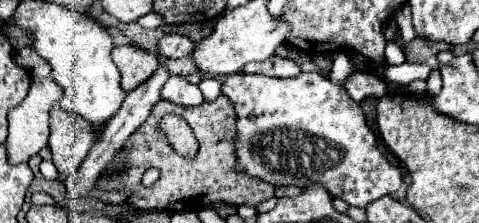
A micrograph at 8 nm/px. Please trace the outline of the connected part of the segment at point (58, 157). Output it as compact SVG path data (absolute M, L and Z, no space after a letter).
M53 108L49 112L49 148L53 152L53 164L59 170L59 180L77 172L85 160L89 148L95 144L95 132L79 116L71 116Z

